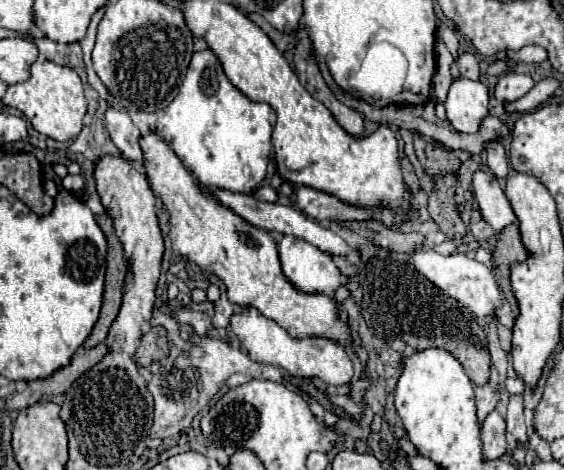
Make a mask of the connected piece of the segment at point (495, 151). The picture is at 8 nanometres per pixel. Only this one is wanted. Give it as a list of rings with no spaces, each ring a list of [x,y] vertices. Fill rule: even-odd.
[[[489,141],[485,145],[485,153],[487,153],[487,165],[495,173],[495,177],[499,177],[499,179],[507,177],[507,173],[509,173],[509,161],[507,161],[503,143]]]

